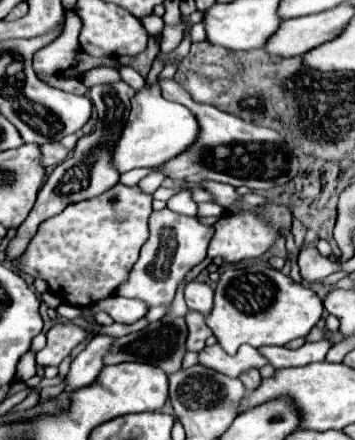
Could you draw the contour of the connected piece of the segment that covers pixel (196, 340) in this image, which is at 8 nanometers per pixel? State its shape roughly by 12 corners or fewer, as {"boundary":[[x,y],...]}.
{"boundary":[[189,313],[187,349],[205,347],[211,329],[201,313]]}

